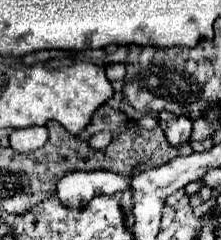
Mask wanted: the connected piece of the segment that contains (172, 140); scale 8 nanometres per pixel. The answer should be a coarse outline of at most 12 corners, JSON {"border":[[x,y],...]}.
{"border":[[171,112],[159,114],[169,144],[191,140],[191,120]]}

